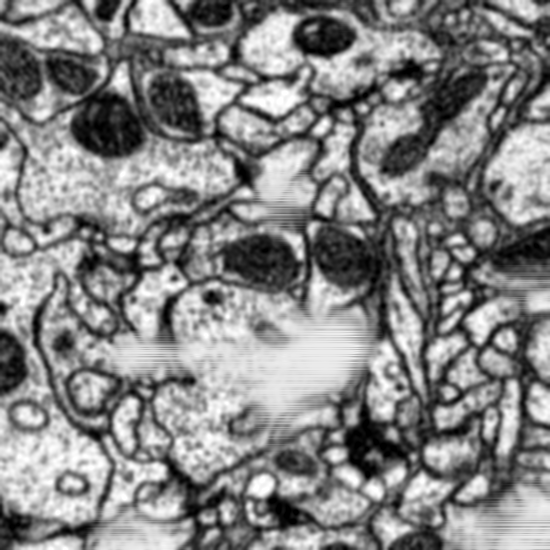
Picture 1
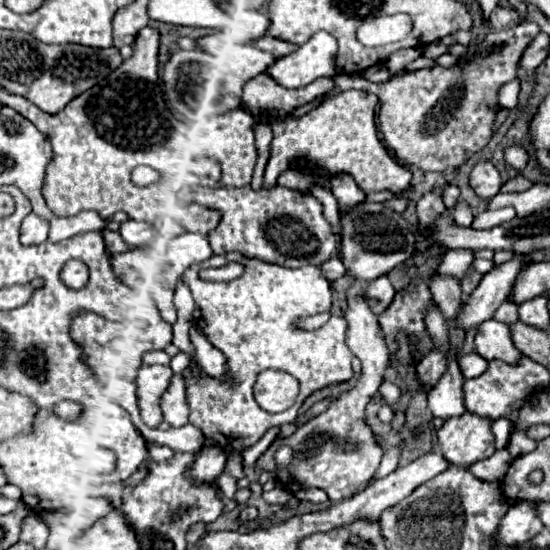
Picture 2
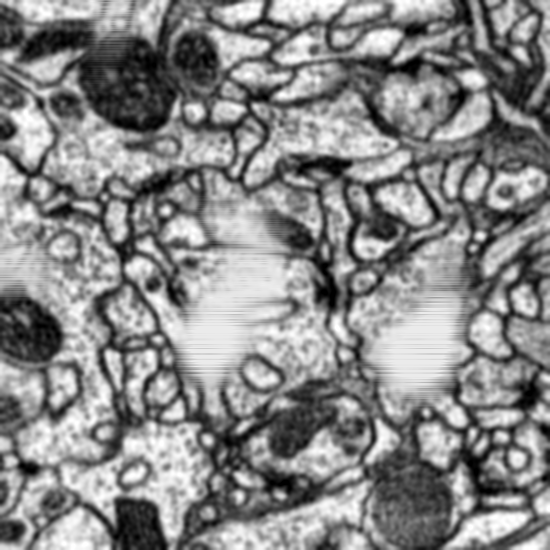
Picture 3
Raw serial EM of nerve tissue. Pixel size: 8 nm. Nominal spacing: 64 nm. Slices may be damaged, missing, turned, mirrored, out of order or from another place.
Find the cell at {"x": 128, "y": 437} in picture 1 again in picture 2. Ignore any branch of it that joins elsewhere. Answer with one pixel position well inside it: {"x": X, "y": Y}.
{"x": 153, "y": 380}

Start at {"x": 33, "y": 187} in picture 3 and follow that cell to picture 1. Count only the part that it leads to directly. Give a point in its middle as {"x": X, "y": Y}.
{"x": 16, "y": 243}

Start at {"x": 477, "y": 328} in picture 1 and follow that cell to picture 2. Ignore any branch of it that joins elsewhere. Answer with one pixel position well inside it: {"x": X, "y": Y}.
{"x": 540, "y": 277}

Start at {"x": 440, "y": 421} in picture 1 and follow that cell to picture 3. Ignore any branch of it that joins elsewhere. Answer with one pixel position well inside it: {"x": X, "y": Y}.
{"x": 483, "y": 383}

